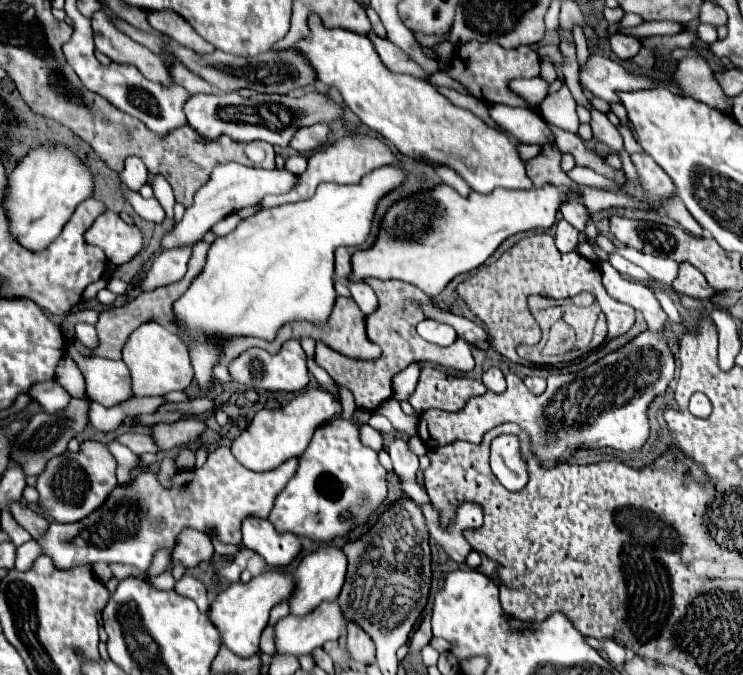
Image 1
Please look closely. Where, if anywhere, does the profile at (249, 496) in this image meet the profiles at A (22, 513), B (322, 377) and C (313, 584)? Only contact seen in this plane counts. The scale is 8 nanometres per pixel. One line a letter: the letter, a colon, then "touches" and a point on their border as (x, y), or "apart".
A: touches (45, 531)
B: apart
C: apart

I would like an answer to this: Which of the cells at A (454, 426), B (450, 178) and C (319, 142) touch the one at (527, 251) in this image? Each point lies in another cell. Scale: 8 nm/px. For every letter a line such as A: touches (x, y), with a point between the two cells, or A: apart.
A: touches (608, 292)
B: apart
C: apart

